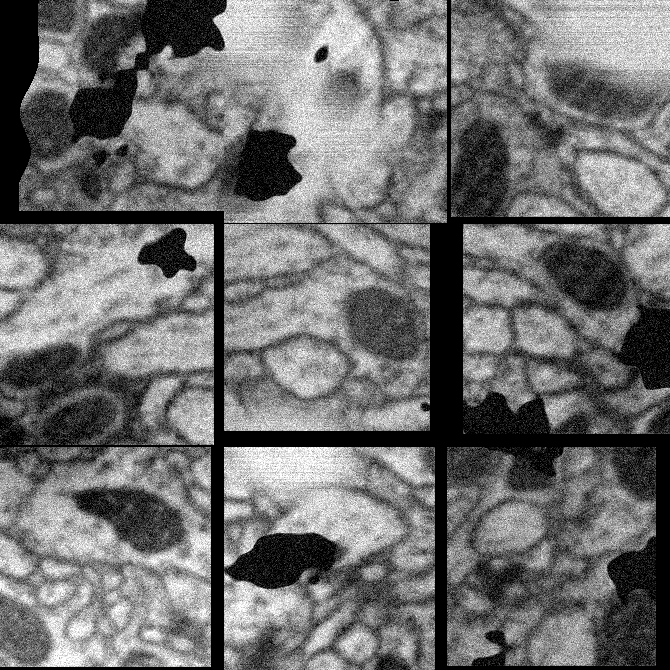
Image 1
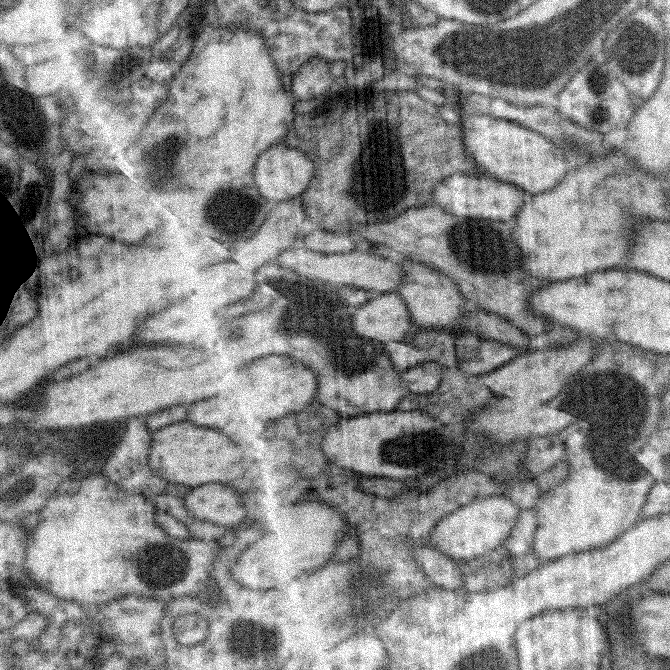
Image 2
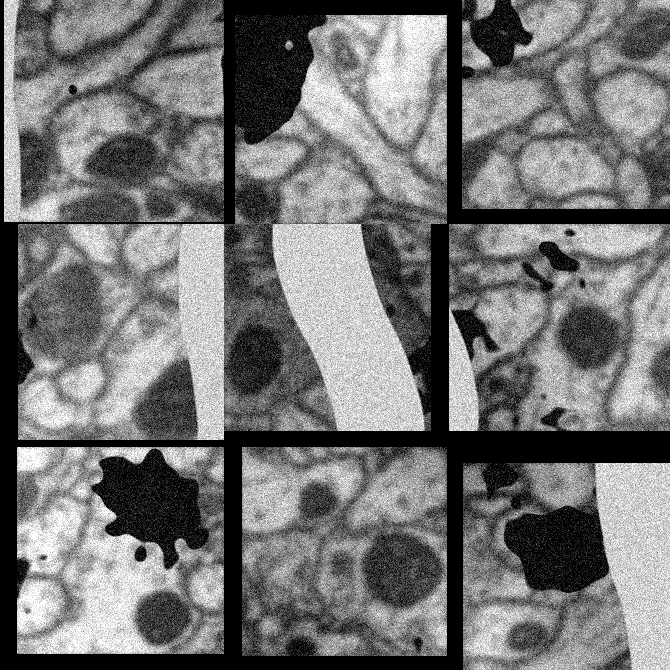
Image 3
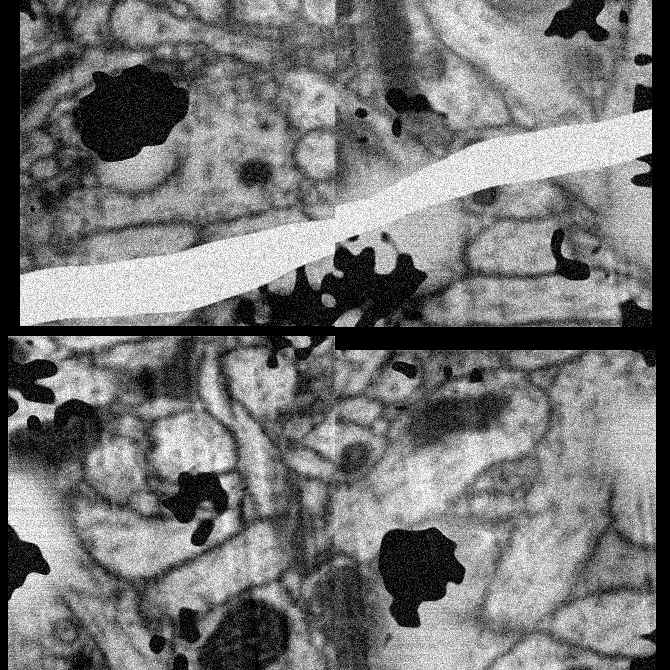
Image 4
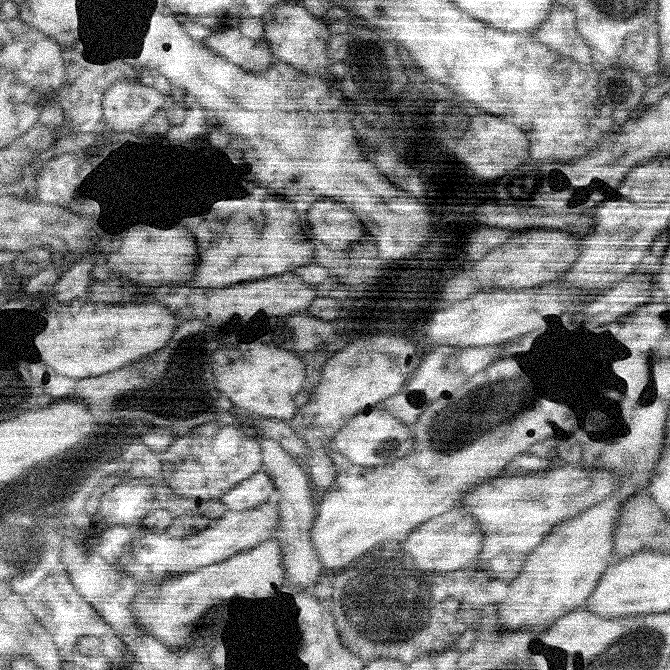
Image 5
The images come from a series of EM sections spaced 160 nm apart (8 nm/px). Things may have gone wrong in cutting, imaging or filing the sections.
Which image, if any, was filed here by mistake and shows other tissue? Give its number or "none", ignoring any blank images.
none

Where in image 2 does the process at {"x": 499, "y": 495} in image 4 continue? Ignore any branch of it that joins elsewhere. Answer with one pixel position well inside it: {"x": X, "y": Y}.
{"x": 519, "y": 543}

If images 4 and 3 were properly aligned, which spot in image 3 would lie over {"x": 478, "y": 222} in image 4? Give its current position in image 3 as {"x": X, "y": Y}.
{"x": 262, "y": 189}

